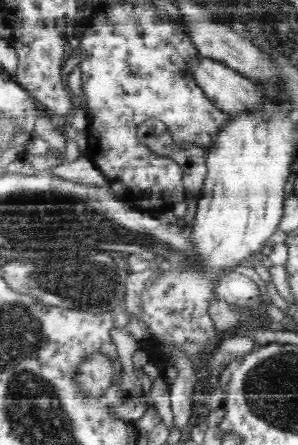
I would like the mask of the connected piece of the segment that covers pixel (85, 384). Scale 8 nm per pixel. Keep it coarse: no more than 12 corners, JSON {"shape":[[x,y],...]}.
{"shape":[[106,354],[88,356],[75,377],[85,397],[100,399],[112,388]]}

